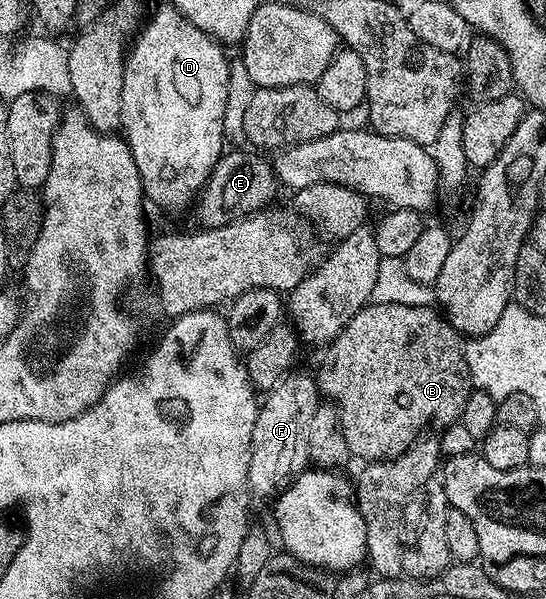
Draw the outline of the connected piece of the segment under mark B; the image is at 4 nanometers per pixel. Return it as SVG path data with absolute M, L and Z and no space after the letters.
M368 303L363 306L362 311L353 315L353 319L349 319L347 326L336 335L330 345L326 346L324 353L327 354L324 355L323 362L319 365L319 373L317 372L319 392L339 410L339 426L345 435L345 443L349 443L352 458L355 459L359 459L359 457L367 457L363 459L390 459L401 455L414 441L418 441L424 436L423 428L434 417L439 427L456 424L463 416L465 399L469 399L469 395L473 391L469 367L467 366L464 338L451 326L451 322L438 308L429 305L405 307L399 303L381 303L380 305Z

